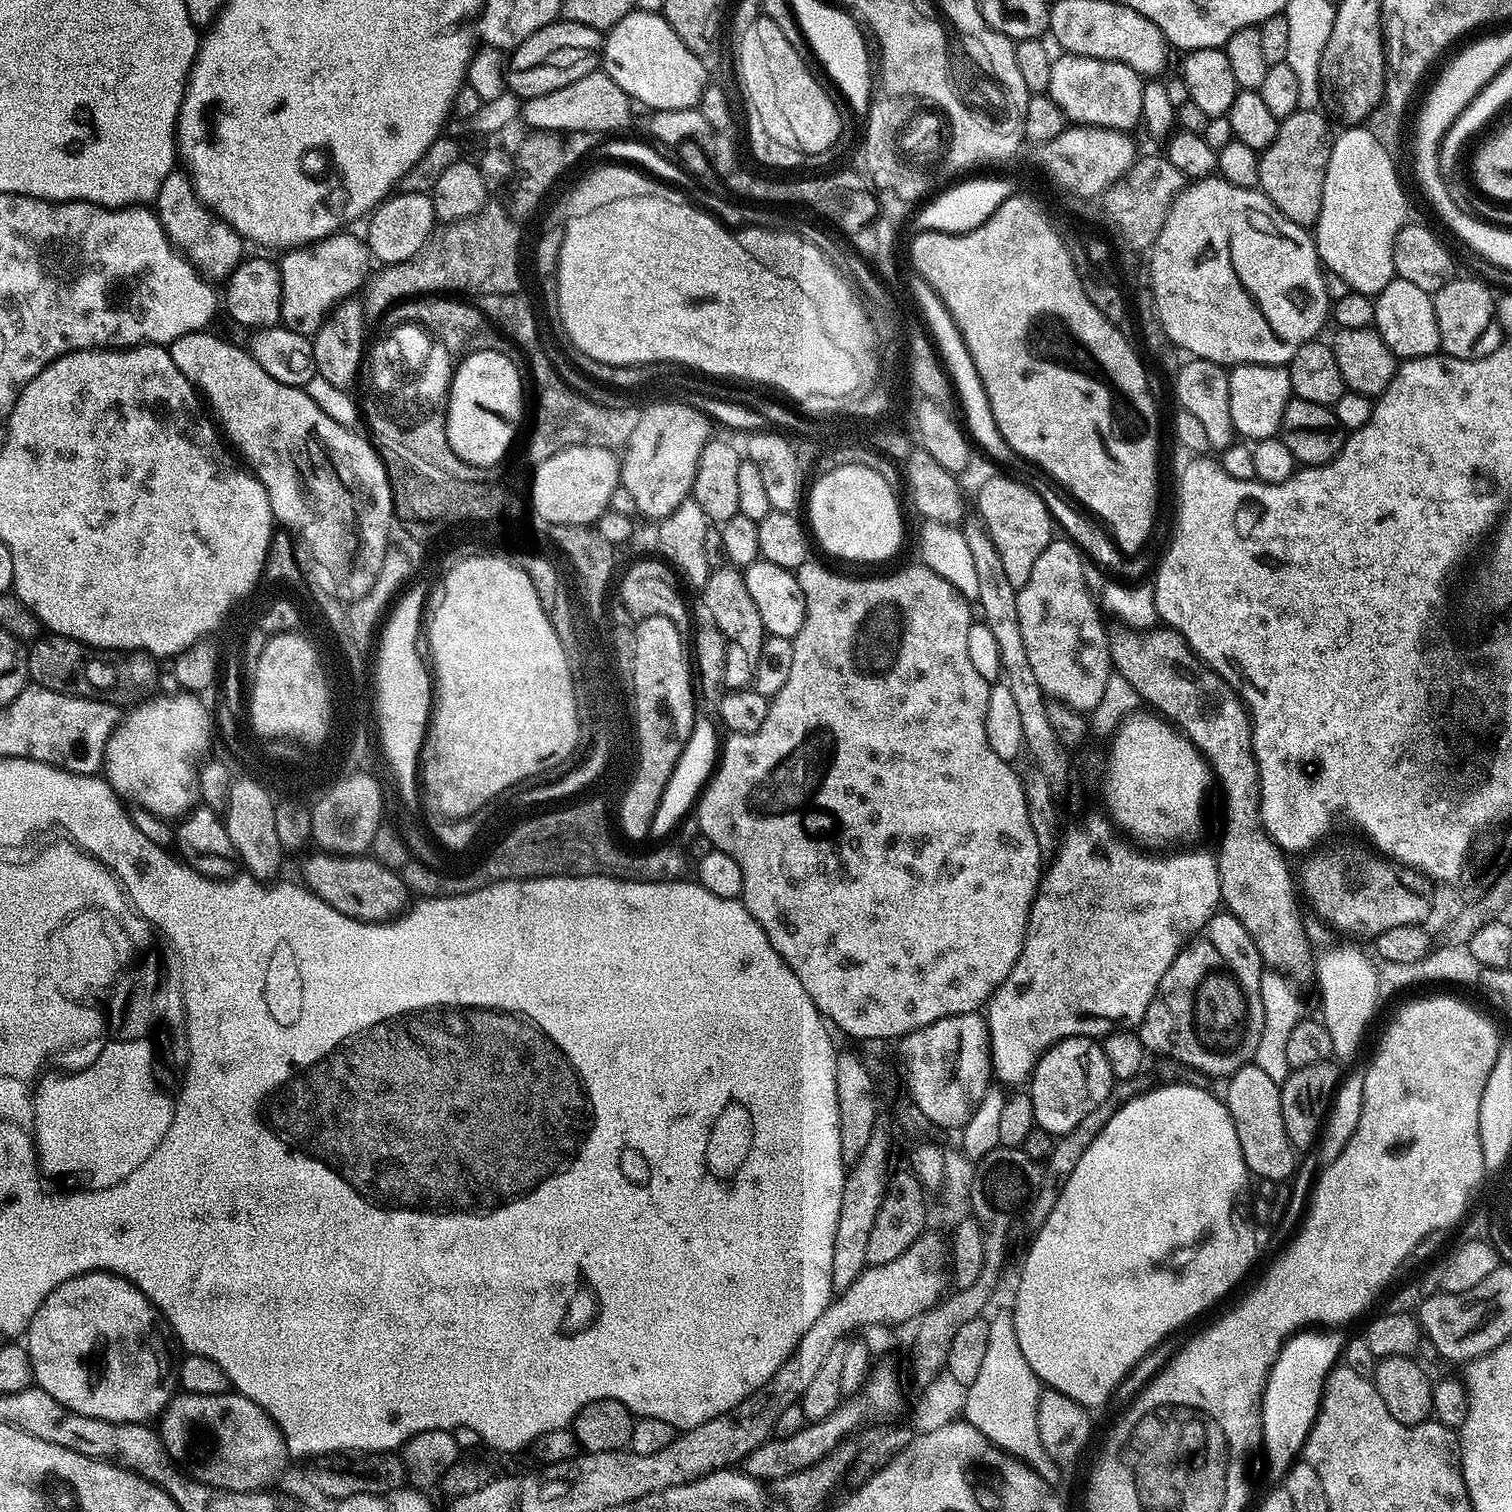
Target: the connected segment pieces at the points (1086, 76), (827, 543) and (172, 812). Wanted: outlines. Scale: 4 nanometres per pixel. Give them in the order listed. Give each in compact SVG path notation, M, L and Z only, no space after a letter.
M1060 54L1052 61L1047 95L1058 102L1065 117L1077 125L1132 130L1135 124L1141 123L1144 86L1145 81L1140 75L1122 62Z
M842 464L833 476L817 478L820 485L811 486L806 496L810 532L838 560L858 560L862 564L880 564L900 548L904 540L904 520L896 501L893 485L871 468Z
M179 694L180 696L157 695L149 698L142 704L137 704L131 709L132 712L117 725L115 731L108 739L107 750L104 752L102 765L103 775L108 784L117 795L130 798L135 805L148 808L156 816L165 818L179 818L189 811L197 803L197 771L198 761L196 755L203 750L214 736L214 720L204 709L204 704L199 695Z

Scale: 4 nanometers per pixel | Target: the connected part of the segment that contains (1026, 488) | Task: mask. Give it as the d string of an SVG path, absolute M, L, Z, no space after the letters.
M992 476L977 490L976 508L980 511L979 523L993 540L998 557L1002 558L1007 581L1017 590L1026 586L1026 578L1030 578L1034 562L1054 538L1054 521L1046 502L1031 483L1023 484L1008 476Z

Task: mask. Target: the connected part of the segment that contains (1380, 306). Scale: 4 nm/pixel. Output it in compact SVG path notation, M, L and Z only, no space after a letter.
M1394 278L1375 297L1376 319L1374 327L1379 332L1382 342L1401 361L1435 356L1441 351L1438 334L1438 318L1434 318L1432 296L1426 290L1418 290L1418 286L1410 282Z

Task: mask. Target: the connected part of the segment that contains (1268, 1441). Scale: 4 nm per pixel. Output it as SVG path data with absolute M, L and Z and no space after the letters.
M1308 1328L1297 1332L1280 1349L1279 1356L1271 1368L1261 1404L1261 1445L1262 1452L1266 1454L1268 1474L1272 1479L1276 1480L1274 1482L1283 1479L1285 1473L1295 1463L1297 1456L1303 1451L1309 1430L1312 1428L1312 1424L1319 1412L1325 1378L1339 1361L1345 1347L1346 1336L1341 1332L1343 1331L1338 1328L1327 1330Z

